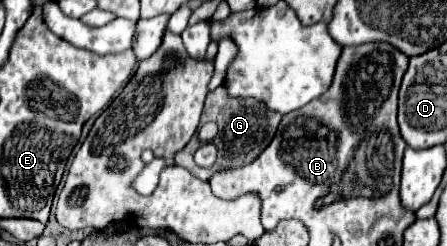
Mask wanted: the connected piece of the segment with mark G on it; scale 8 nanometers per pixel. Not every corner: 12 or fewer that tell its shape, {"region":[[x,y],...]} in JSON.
{"region":[[217,87],[203,117],[219,125],[217,161],[177,165],[199,179],[243,167],[275,137],[281,115]]}

